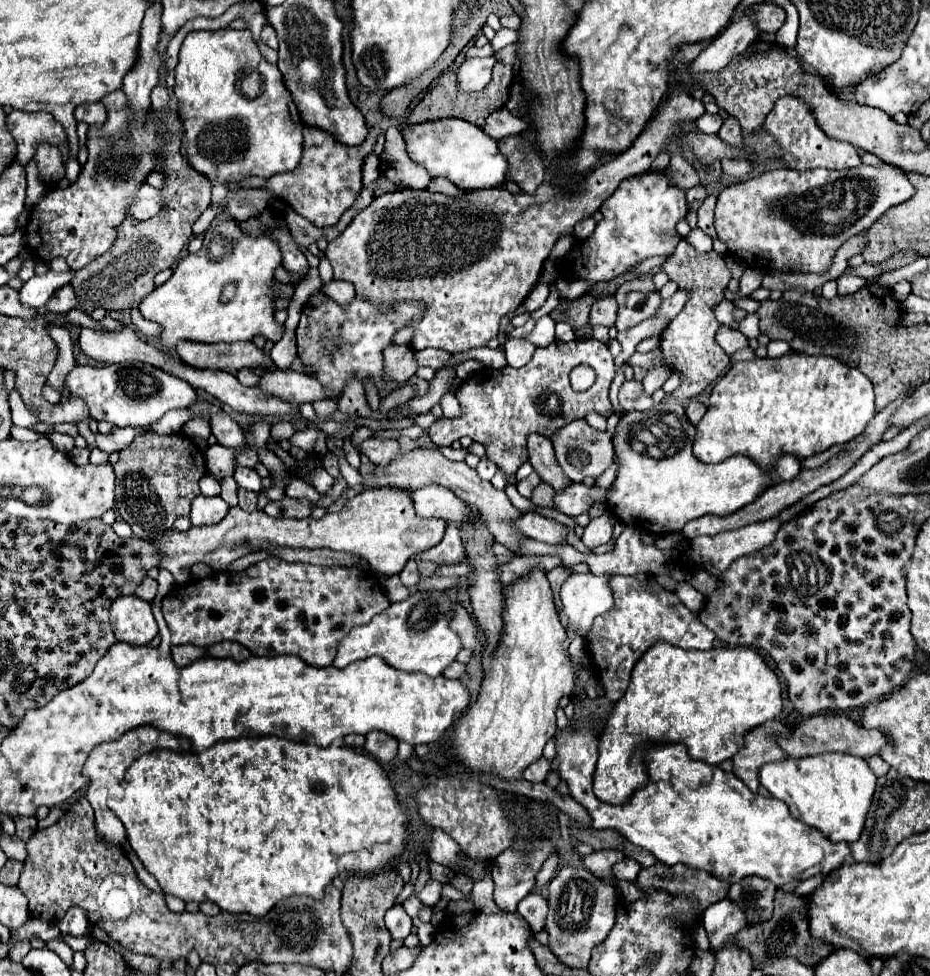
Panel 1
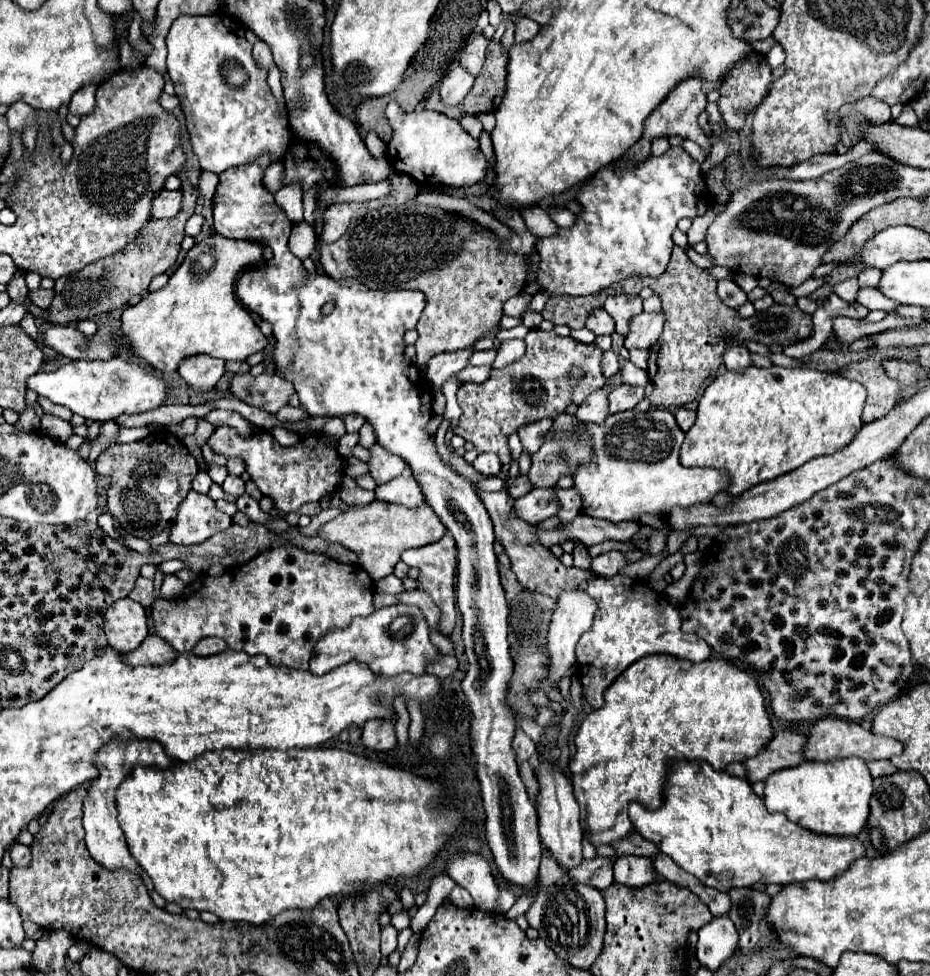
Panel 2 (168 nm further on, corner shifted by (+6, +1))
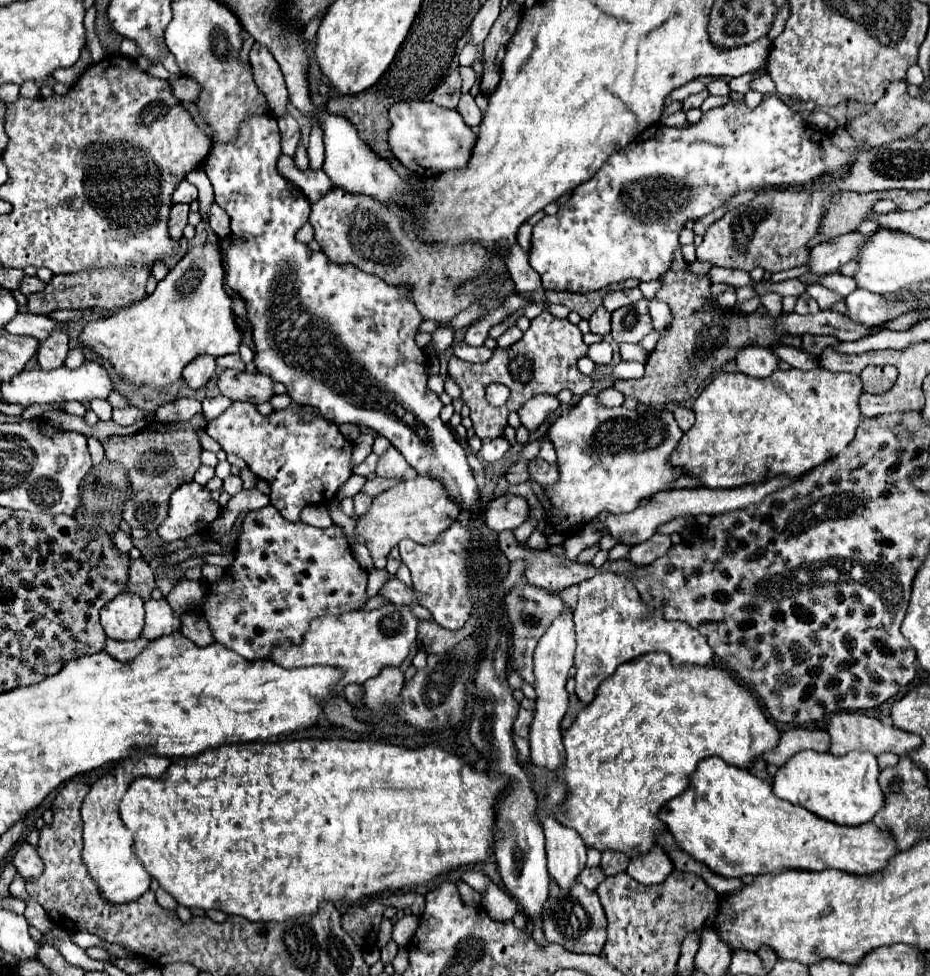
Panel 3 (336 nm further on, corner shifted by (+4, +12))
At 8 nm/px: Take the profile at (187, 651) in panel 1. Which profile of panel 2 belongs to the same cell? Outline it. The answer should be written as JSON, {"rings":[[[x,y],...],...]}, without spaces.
{"rings":[[[147,636],[141,646],[133,652],[127,652],[121,656],[121,660],[127,666],[143,666],[143,664],[169,664],[173,658],[177,656],[177,652],[167,646],[167,642],[159,640],[157,636]]]}

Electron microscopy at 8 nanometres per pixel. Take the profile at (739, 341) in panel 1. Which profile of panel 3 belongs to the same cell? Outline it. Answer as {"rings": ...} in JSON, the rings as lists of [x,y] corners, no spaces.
{"rings":[[[749,345],[745,349],[739,349],[735,357],[739,371],[751,377],[769,377],[773,369],[777,369],[777,361],[779,359],[771,349],[759,345]]]}

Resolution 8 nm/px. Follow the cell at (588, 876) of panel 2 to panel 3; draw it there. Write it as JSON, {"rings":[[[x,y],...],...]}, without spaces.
{"rings":[[[585,867],[577,879],[579,879],[579,883],[583,883],[587,889],[593,891],[605,879],[605,873],[601,867]]]}

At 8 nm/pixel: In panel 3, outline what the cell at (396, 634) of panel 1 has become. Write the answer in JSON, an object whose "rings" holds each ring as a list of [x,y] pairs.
{"rings":[[[387,603],[375,611],[349,611],[341,615],[325,615],[311,621],[311,629],[305,633],[305,639],[299,647],[281,649],[275,647],[271,661],[283,667],[307,667],[307,665],[329,665],[345,669],[337,693],[343,693],[343,687],[349,683],[365,683],[371,677],[377,677],[385,667],[399,667],[409,655],[411,647],[417,641],[419,619],[411,613],[407,605]]]}

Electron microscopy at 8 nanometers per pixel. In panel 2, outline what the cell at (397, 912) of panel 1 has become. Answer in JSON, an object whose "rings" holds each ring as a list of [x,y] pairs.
{"rings":[[[389,924],[381,930],[381,954],[387,958],[397,948],[397,930]]]}

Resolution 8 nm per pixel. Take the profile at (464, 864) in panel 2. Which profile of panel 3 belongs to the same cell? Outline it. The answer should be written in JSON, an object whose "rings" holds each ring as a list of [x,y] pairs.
{"rings":[[[487,883],[481,897],[483,897],[481,905],[495,921],[511,921],[513,919],[513,915],[517,911],[517,903],[507,893],[503,893],[495,883]]]}

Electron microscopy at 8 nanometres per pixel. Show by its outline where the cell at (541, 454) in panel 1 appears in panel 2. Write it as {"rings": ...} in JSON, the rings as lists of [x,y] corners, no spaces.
{"rings":[[[543,418],[543,420],[537,420],[537,422],[531,422],[531,424],[525,424],[519,428],[519,438],[521,438],[521,444],[523,448],[529,450],[529,454],[535,454],[541,444],[543,444],[543,436],[545,432],[551,428],[553,420],[551,418]]]}

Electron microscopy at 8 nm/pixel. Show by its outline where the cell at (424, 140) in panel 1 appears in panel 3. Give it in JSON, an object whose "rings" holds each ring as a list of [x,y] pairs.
{"rings":[[[401,101],[397,105],[391,105],[389,117],[391,151],[419,179],[467,167],[477,135],[465,125],[463,117],[457,111],[443,109],[429,101]]]}

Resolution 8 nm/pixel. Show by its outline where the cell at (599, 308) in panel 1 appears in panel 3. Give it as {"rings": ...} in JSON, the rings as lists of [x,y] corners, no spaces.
{"rings":[[[601,305],[597,307],[597,311],[591,315],[589,319],[589,325],[591,325],[591,333],[599,333],[599,335],[605,335],[609,333],[609,317],[611,313]]]}

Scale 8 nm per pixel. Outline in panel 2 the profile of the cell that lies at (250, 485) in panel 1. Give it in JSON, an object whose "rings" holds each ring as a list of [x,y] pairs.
{"rings":[[[227,476],[221,488],[223,488],[227,494],[235,496],[235,498],[239,498],[241,494],[245,494],[245,482],[243,482],[239,476]]]}

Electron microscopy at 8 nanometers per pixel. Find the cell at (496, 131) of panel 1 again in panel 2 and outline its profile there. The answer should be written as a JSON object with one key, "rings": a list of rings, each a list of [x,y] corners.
{"rings":[[[465,114],[465,116],[461,116],[459,118],[459,124],[473,136],[473,138],[479,138],[481,136],[481,130],[483,130],[483,126],[481,126],[481,120],[477,118],[477,116],[471,116],[471,114]]]}

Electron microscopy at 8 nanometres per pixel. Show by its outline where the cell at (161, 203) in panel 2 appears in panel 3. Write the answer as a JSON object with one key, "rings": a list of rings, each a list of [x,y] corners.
{"rings":[[[185,179],[177,185],[177,189],[175,189],[173,197],[171,197],[173,203],[191,203],[195,199],[197,199],[197,189],[195,189],[195,185],[187,183]]]}

